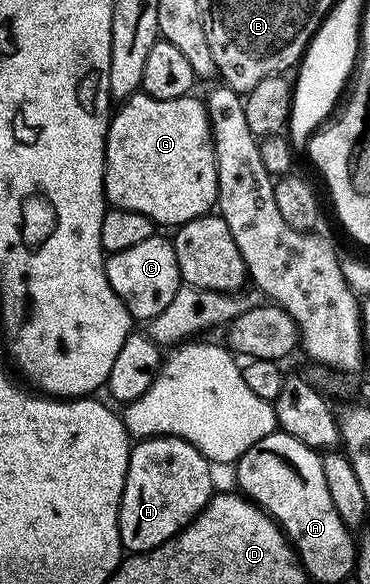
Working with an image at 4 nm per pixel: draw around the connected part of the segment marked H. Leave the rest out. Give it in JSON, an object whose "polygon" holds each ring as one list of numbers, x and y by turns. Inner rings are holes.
{"polygon":[[177,436,140,439,131,450,129,470,125,474,125,486,119,503,120,545,131,554,147,552,150,548,161,546,166,540,172,540,182,528,193,523,216,491,211,470,213,464,195,446]]}

